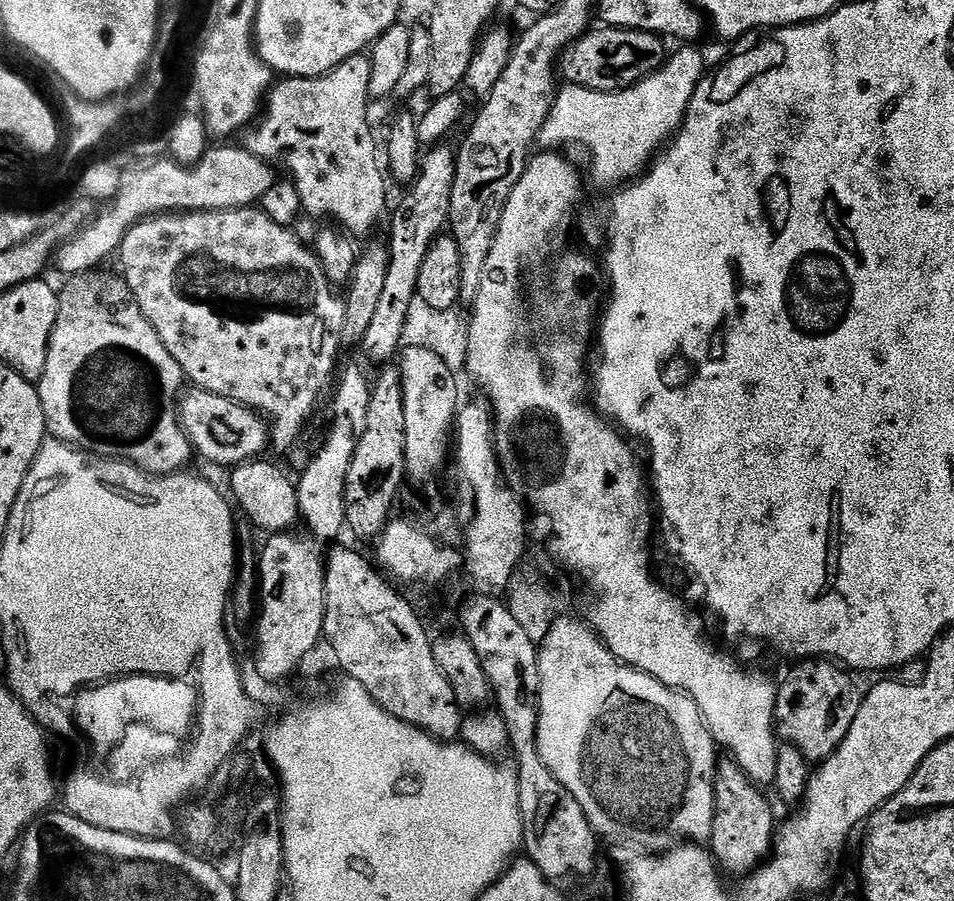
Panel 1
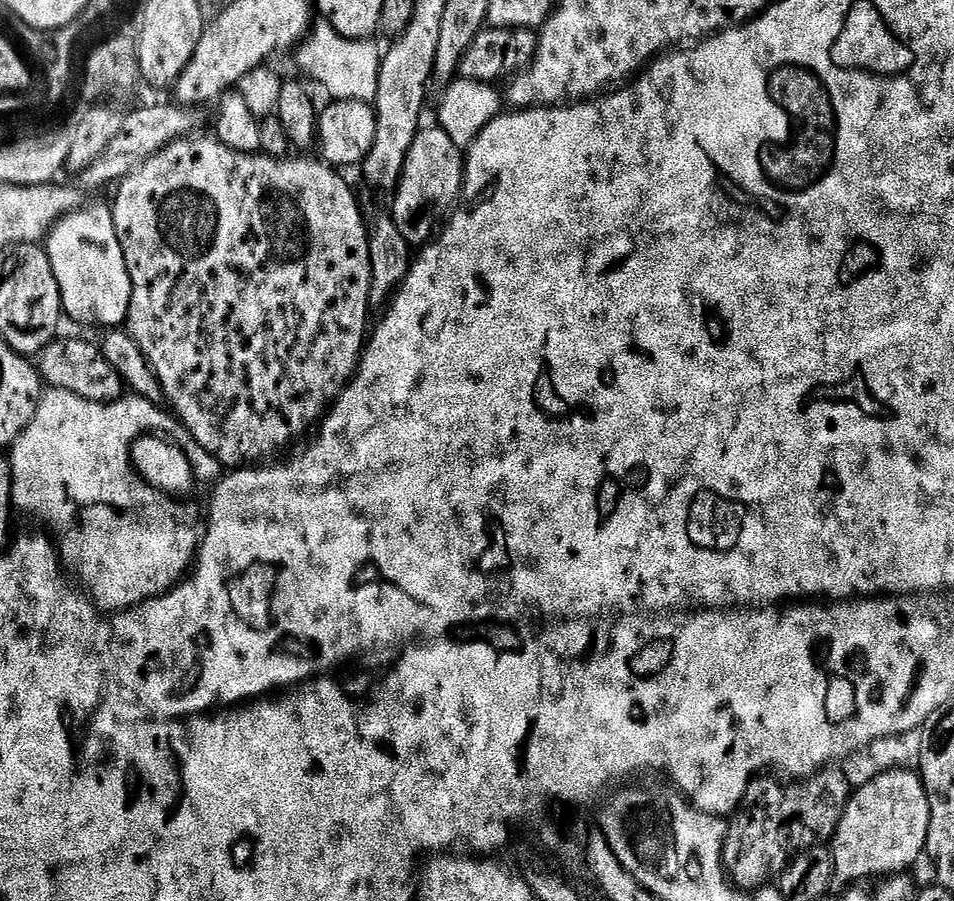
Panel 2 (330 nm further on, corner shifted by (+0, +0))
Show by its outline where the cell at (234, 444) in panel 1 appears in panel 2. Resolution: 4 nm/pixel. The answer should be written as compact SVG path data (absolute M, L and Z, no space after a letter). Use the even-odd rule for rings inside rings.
M53 338L35 357L34 363L40 379L48 388L66 390L78 394L92 402L108 404L125 393L126 385L110 362L103 356L101 349L88 340L60 340Z

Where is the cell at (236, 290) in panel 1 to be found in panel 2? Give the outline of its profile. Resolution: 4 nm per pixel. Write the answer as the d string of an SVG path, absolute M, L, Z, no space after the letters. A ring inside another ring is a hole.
M200 135L172 140L152 156L147 156L115 185L116 197L110 200L110 207L132 283L126 331L145 356L164 391L165 401L169 405L172 403L171 411L187 432L221 466L235 470L279 457L279 452L291 440L307 437L308 427L312 423L313 427L325 415L326 409L355 375L370 328L368 308L372 298L372 263L365 215L360 214L360 204L351 186L336 173L339 171L335 167L316 158L290 160L260 152L239 152L211 135Z

